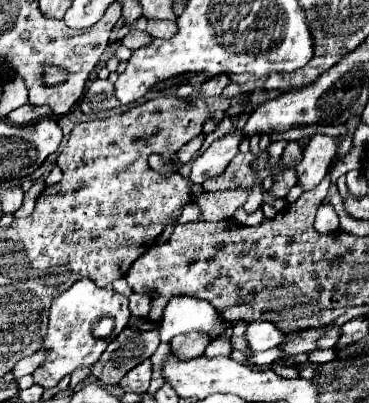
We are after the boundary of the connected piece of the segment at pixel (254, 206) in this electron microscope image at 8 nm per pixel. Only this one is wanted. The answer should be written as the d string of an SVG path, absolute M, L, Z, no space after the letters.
M252 189L248 201L242 205L242 209L244 209L246 213L254 213L254 211L258 211L260 207L262 207L262 191L260 191L260 189Z

